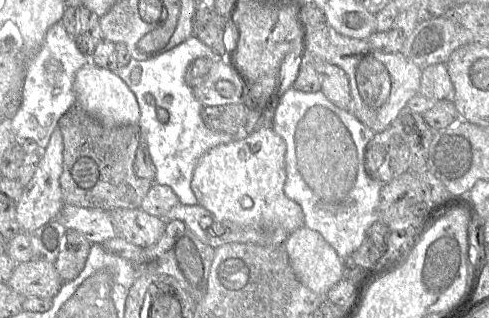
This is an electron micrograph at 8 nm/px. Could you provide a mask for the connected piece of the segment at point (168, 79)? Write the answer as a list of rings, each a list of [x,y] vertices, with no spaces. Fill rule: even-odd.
[[[191,35],[184,42],[148,60],[131,58],[116,74],[135,94],[140,108],[138,125],[144,132],[150,157],[155,166],[154,183],[167,185],[179,198],[179,203],[196,205],[191,179],[199,159],[212,148],[247,137],[248,131],[228,134],[211,130],[204,124],[201,111],[204,107],[194,96],[185,81],[188,65],[200,57],[214,57],[213,50]]]

